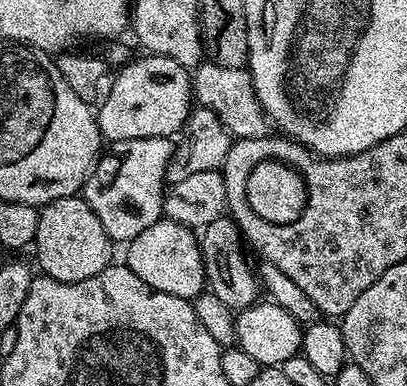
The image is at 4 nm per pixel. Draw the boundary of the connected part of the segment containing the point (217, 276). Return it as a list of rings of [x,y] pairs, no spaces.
[[[223,214],[199,229],[198,239],[207,291],[222,298],[222,302],[226,302],[226,306],[233,310],[249,308],[250,305],[257,303],[262,296],[262,285],[258,279],[257,269],[254,264],[252,268],[251,262],[248,261],[249,253],[240,235],[240,227],[236,225],[231,215]]]

